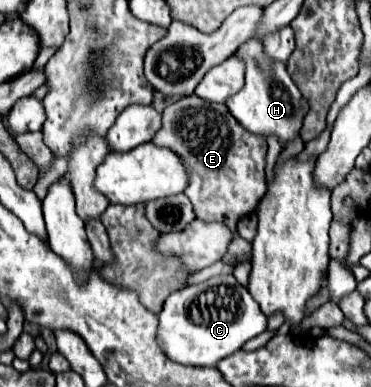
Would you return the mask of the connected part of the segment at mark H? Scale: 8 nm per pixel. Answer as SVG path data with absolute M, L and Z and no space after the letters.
M247 40L243 46L239 46L237 54L247 62L247 74L245 74L243 90L227 100L229 112L251 134L257 134L263 138L277 136L283 146L287 142L299 138L303 118L305 118L305 110L301 106L303 96L301 96L299 88L295 86L295 82L291 80L285 64L271 62L263 54L263 44L255 42L255 40Z

